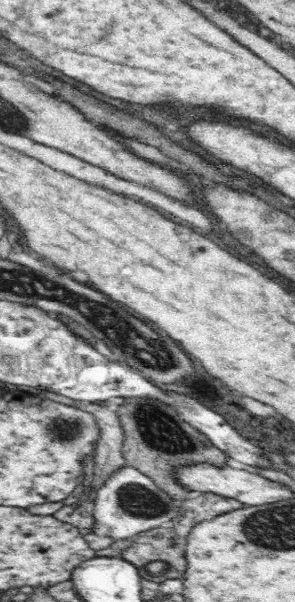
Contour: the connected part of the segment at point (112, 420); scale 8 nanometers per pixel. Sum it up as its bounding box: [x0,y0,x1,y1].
[80,403,124,490]

